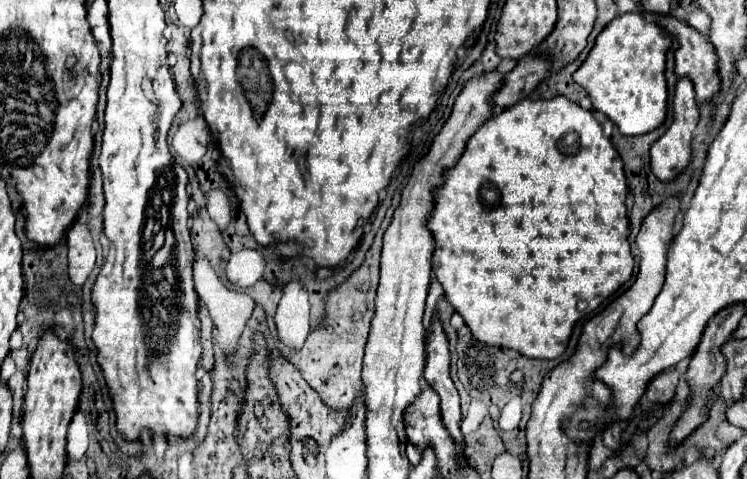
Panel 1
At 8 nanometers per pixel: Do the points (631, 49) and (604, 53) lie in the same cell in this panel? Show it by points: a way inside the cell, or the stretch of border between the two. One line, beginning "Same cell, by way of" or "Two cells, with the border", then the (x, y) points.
Same cell, by way of (611, 55)

